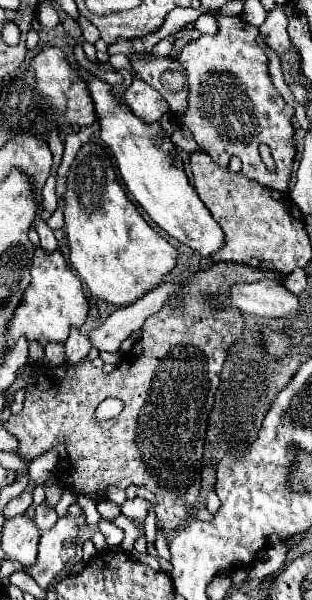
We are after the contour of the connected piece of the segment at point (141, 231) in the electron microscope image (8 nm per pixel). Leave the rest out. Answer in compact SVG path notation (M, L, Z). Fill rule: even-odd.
M85 143L69 167L65 203L65 231L69 239L69 261L87 283L93 297L113 305L129 305L175 267L177 251L155 229L147 225L137 207L121 189L109 149L103 143Z

